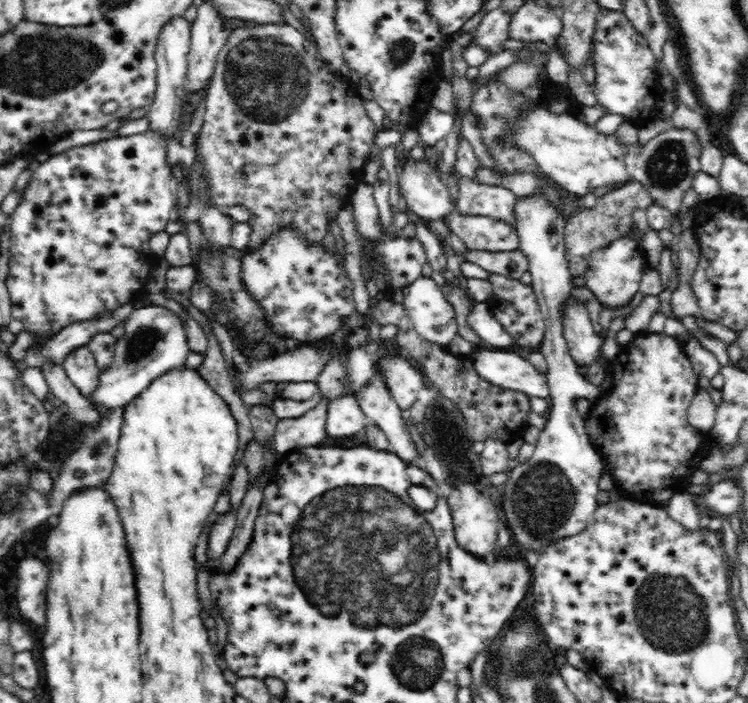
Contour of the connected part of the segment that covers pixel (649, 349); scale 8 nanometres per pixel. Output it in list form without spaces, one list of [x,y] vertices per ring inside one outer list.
[[[664,333],[652,334],[652,336],[646,336],[646,338],[632,338],[630,343],[623,348],[623,351],[610,361],[610,372],[614,372],[614,388],[608,396],[602,396],[594,408],[590,408],[587,416],[585,417],[585,430],[587,431],[590,442],[593,448],[596,448],[600,456],[606,458],[606,462],[610,464],[612,472],[614,472],[614,478],[616,482],[620,484],[620,488],[624,488],[624,492],[628,494],[636,494],[638,498],[646,500],[647,502],[654,502],[654,504],[667,504],[670,498],[676,494],[676,492],[686,492],[684,490],[684,484],[688,480],[688,476],[695,470],[698,470],[698,464],[700,460],[708,454],[708,436],[702,436],[700,431],[696,431],[694,427],[690,426],[688,420],[686,420],[686,410],[689,409],[690,400],[694,398],[694,394],[700,388],[698,384],[698,377],[692,369],[692,363],[686,353],[682,352],[682,346],[678,344],[678,339],[674,340],[673,336],[665,335]]]

